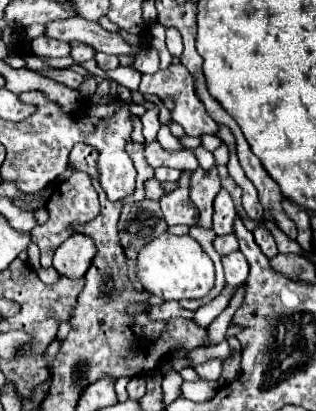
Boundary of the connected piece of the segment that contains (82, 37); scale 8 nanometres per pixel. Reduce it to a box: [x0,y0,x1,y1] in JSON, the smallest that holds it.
[46,16,140,56]

